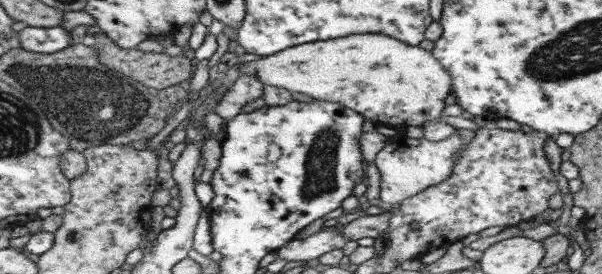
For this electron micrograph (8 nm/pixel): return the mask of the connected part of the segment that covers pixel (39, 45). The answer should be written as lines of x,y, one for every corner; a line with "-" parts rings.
26,26
16,38
20,43
20,49
38,53
59,52
72,45
71,31
62,26
49,28

